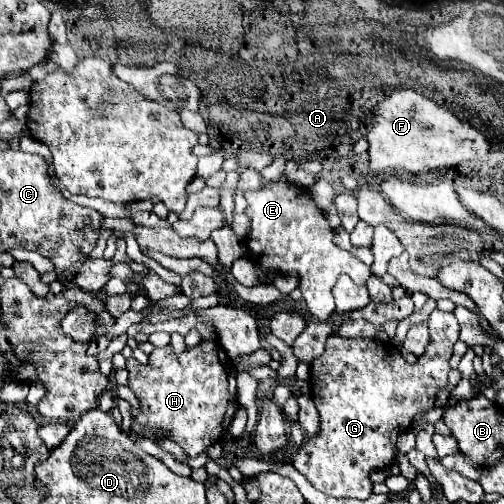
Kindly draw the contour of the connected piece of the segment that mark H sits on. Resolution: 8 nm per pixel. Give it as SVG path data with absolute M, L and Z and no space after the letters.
M203 339L183 353L175 353L171 345L155 347L147 365L129 365L129 361L135 359L127 359L129 387L141 403L141 409L131 409L137 433L157 441L163 435L155 435L155 431L167 429L167 437L181 445L189 457L201 455L209 445L227 435L227 427L237 411L235 367L217 341Z

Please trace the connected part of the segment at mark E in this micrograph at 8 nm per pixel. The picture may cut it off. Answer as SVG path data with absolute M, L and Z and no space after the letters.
M275 155L273 163L259 171L263 179L261 189L245 193L245 199L249 203L245 213L251 219L247 249L253 261L265 271L297 273L299 289L303 293L309 313L321 321L327 321L335 311L333 285L337 283L337 277L345 273L357 285L365 285L371 277L371 271L353 253L343 251L333 243L333 229L329 227L323 211L317 207L311 193L295 187L289 181L281 181L285 173L285 163L285 155Z

